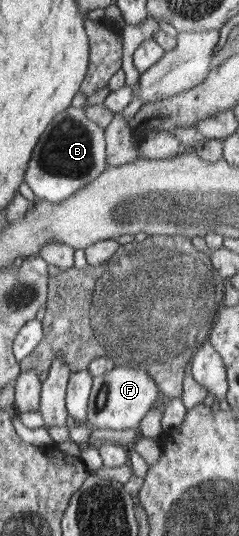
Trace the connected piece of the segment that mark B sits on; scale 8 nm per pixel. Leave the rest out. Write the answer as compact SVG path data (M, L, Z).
M68 107L43 131L24 179L37 200L59 202L94 181L106 167L105 129L91 121L85 108Z

